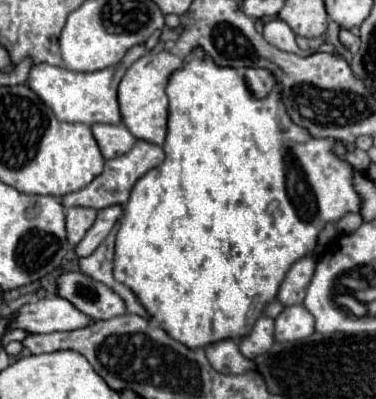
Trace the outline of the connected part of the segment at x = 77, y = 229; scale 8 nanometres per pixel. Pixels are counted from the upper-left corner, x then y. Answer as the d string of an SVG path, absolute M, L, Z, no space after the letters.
M69 208L67 210L67 240L71 246L77 246L83 236L87 234L87 230L93 226L97 212L93 208Z

